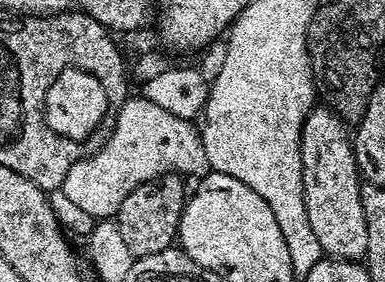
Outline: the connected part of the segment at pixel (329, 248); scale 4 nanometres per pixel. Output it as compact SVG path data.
M316 105L301 129L302 189L311 228L325 256L363 260L366 256L366 213L362 209L362 180L352 152L350 131L335 110Z

